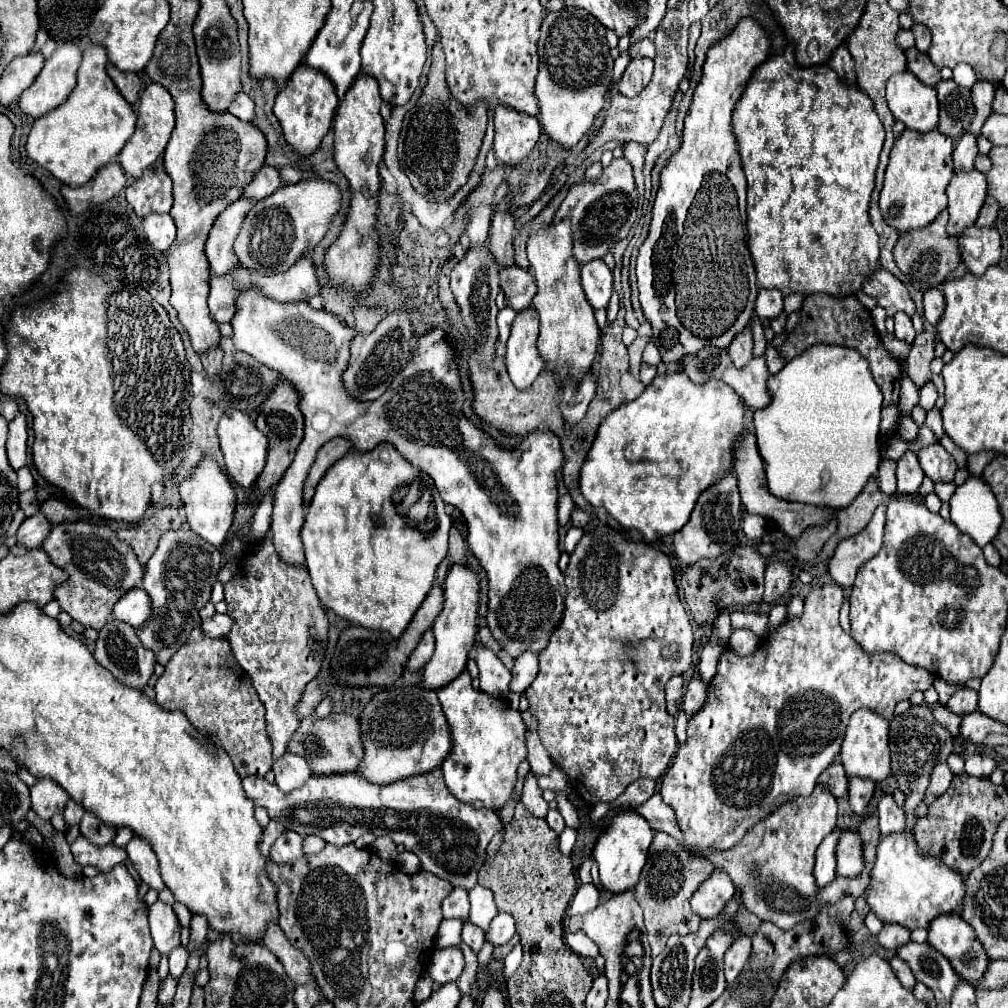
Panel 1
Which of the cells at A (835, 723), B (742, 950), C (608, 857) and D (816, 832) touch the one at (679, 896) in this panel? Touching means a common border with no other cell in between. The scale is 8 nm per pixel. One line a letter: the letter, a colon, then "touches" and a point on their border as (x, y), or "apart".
A: touches (691, 849)
B: apart
C: touches (645, 861)
D: touches (710, 861)

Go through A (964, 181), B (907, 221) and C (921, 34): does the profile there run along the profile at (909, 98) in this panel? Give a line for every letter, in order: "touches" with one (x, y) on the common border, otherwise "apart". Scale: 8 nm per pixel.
A: apart
B: touches (919, 131)
C: apart

